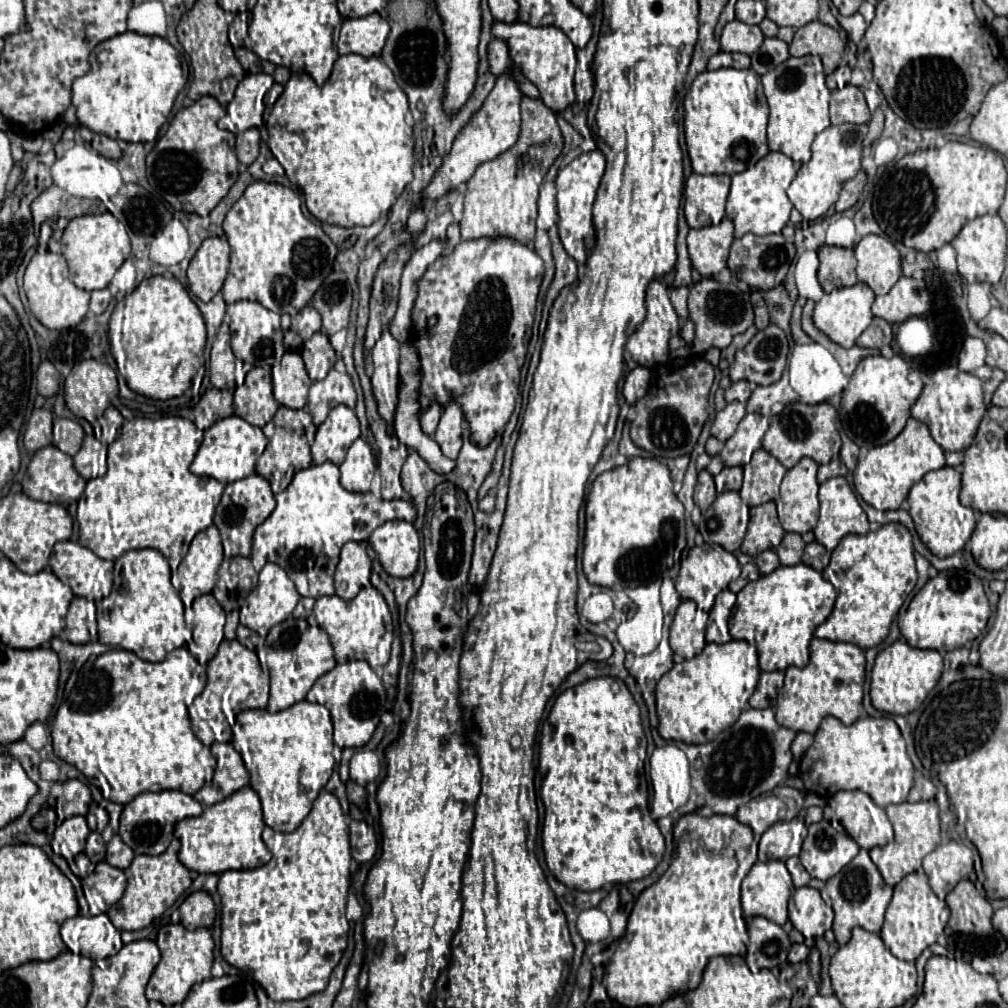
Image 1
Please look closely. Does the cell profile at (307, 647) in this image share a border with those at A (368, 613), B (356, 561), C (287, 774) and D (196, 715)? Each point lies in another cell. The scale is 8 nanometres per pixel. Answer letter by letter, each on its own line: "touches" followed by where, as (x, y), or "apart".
A: touches (329, 639)
B: apart
C: touches (285, 707)
D: touches (268, 677)

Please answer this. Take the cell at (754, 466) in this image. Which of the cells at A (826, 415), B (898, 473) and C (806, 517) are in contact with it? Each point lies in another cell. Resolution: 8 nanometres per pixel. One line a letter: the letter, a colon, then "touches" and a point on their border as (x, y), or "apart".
A: touches (774, 457)
B: apart
C: touches (780, 484)

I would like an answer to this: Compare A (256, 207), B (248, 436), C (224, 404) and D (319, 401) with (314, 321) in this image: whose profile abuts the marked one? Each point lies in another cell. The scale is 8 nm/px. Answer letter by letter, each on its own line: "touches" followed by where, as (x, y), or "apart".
A: touches (300, 309)
B: apart
C: apart
D: apart

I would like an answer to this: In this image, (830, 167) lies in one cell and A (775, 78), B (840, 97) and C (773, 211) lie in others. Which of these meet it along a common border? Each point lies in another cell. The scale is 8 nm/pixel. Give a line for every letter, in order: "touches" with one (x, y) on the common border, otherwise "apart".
A: touches (812, 142)
B: touches (848, 122)
C: touches (788, 187)

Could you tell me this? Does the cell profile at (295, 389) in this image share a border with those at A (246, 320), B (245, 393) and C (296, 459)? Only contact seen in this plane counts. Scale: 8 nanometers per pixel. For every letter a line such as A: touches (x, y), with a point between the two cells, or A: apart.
A: touches (278, 361)
B: touches (272, 390)
C: touches (291, 408)

